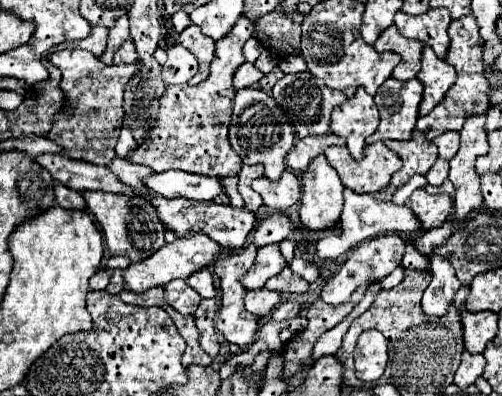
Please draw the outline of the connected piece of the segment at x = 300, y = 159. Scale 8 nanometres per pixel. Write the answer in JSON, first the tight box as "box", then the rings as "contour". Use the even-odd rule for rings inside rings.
{"box":[287,134,345,172],"contour":[[[325,134],[325,136],[309,136],[309,138],[303,138],[299,140],[293,150],[287,154],[287,166],[293,170],[293,172],[303,172],[309,162],[321,154],[327,146],[331,144],[345,144],[345,138],[339,138],[335,134]]]}

